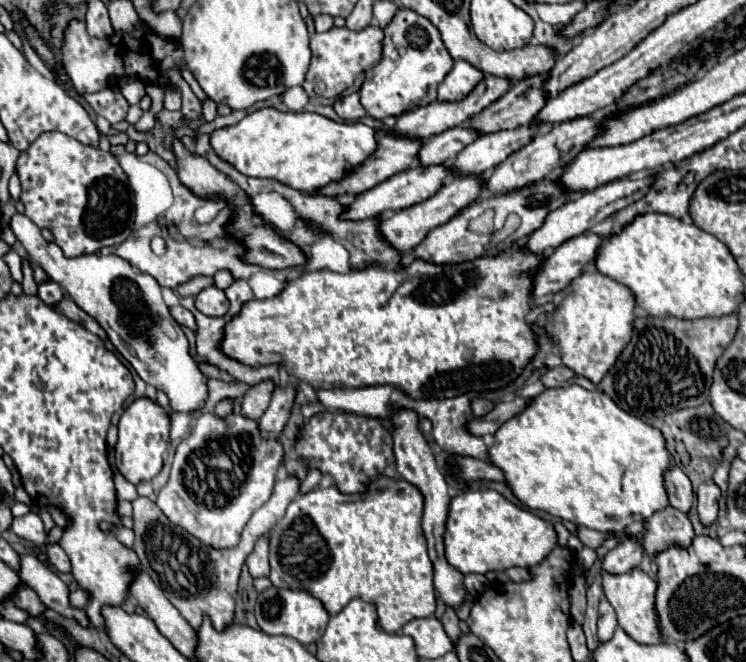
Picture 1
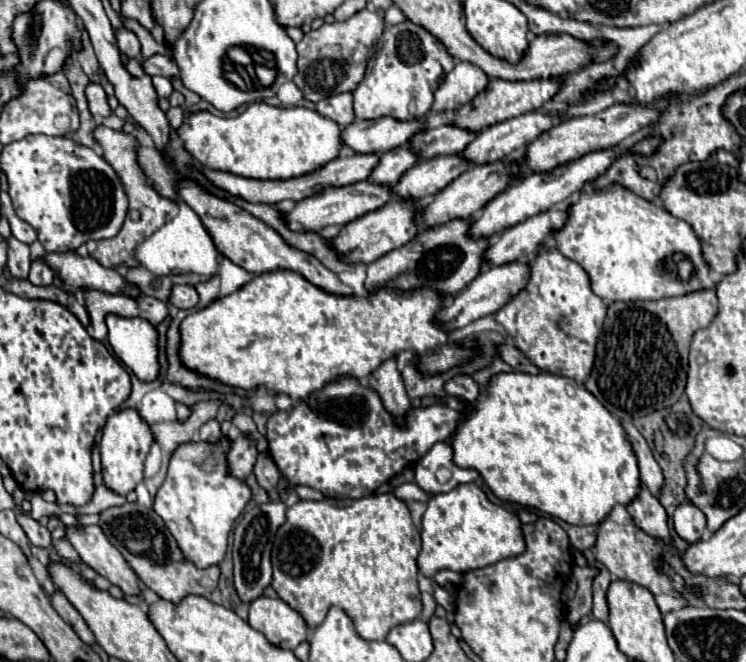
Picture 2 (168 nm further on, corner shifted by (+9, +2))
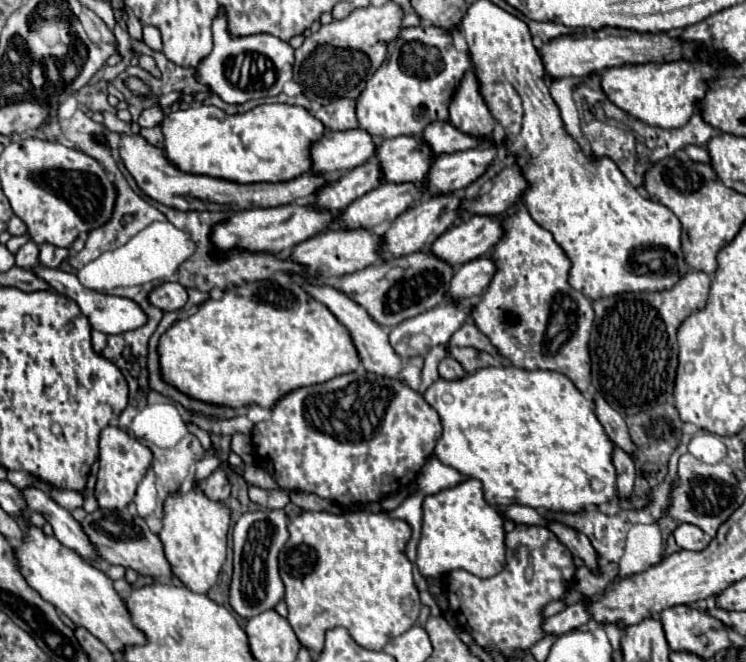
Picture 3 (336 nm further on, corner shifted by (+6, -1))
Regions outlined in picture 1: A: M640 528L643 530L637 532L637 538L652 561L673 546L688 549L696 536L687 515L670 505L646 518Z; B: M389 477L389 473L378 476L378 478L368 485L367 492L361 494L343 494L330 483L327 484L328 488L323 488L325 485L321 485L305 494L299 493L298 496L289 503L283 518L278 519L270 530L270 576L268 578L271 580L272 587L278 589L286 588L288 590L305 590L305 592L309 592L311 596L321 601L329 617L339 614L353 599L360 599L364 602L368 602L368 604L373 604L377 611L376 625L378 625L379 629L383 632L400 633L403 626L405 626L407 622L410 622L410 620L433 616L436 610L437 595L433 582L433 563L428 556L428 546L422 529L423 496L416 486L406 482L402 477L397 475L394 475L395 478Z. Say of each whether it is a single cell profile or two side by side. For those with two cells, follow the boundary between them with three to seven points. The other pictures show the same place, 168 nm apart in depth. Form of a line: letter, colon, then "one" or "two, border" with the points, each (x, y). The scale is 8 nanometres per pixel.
A: one
B: one

